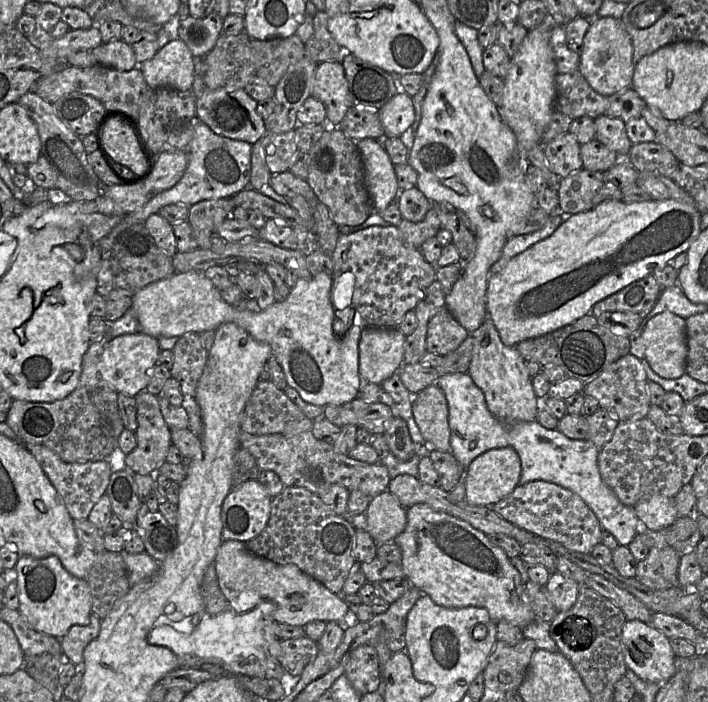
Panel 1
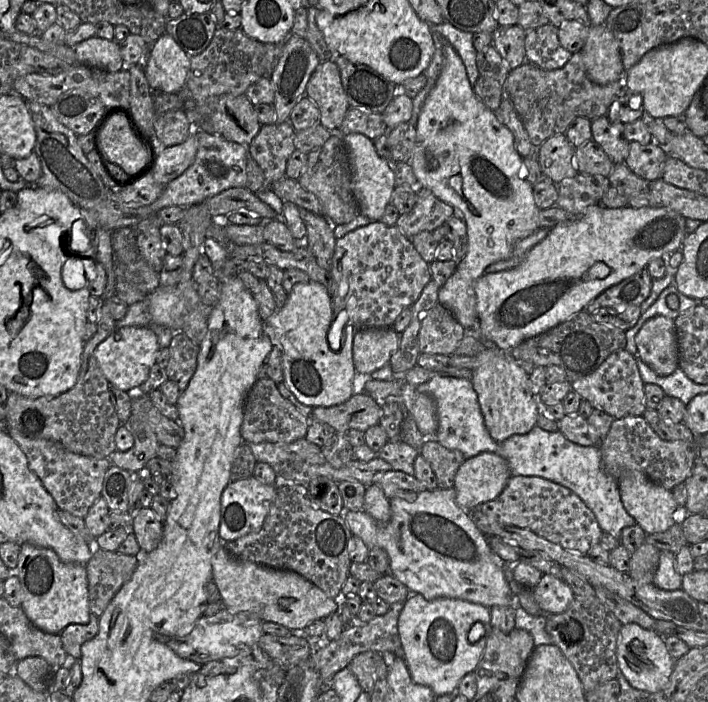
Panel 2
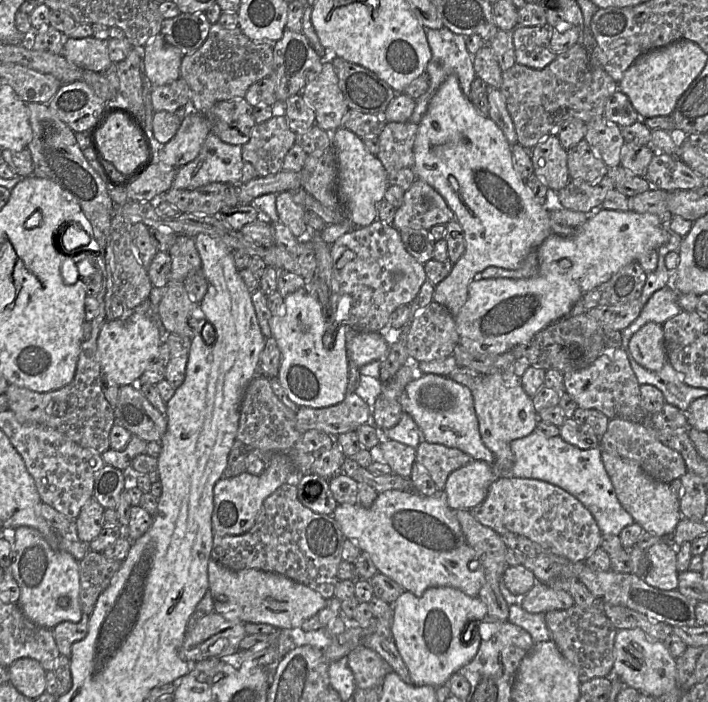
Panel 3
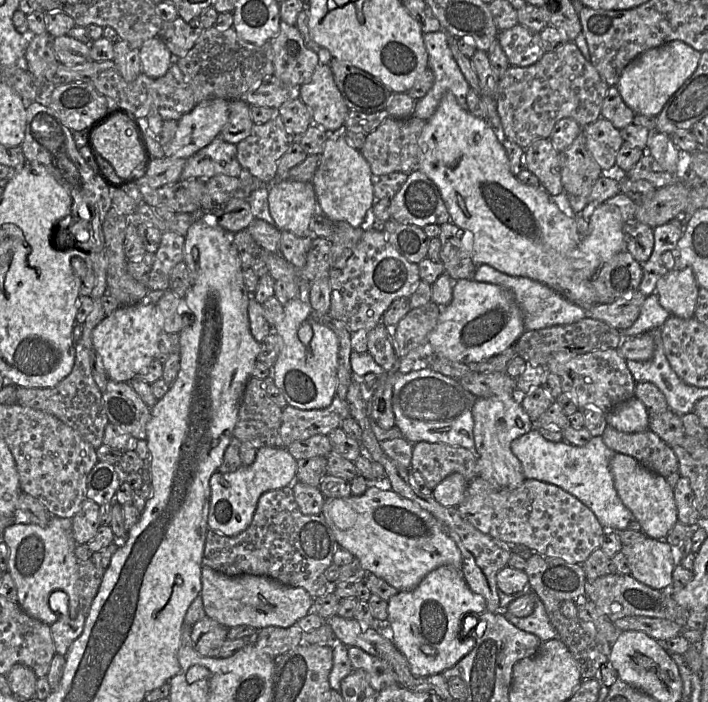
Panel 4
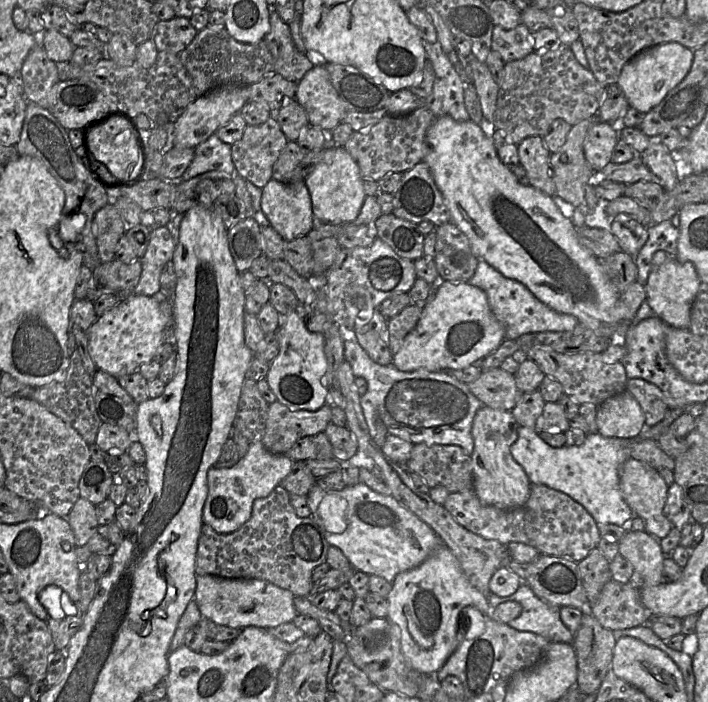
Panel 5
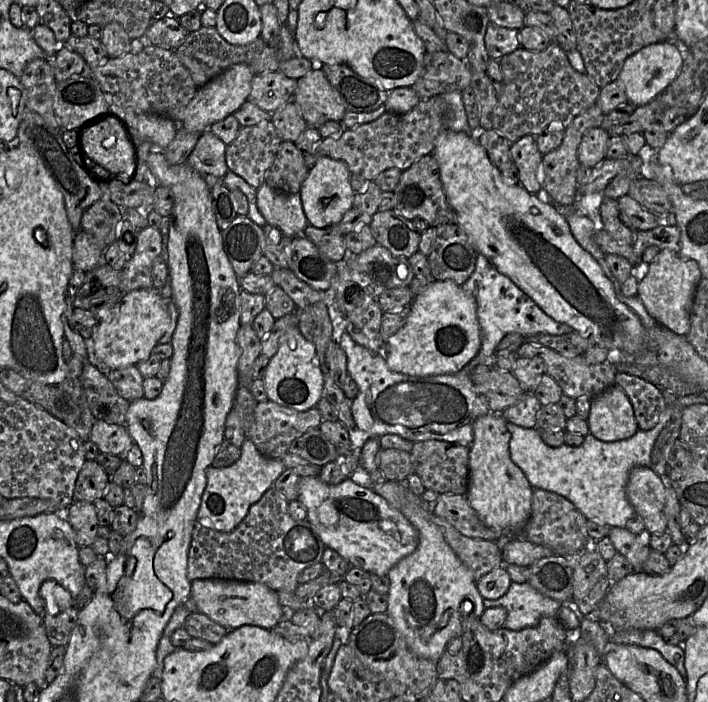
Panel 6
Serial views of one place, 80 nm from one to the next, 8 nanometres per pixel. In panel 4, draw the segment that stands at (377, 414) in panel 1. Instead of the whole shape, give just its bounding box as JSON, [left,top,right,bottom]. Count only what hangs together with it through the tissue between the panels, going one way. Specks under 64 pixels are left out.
[280,397,350,448]

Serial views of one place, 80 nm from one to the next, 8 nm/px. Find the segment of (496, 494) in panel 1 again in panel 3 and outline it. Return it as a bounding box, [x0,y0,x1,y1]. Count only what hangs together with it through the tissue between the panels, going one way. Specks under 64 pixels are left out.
[443,460,495,510]

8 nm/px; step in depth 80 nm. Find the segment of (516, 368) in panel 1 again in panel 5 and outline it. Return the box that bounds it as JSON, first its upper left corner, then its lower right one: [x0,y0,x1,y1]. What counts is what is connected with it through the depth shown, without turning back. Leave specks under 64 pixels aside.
[471,405,531,509]

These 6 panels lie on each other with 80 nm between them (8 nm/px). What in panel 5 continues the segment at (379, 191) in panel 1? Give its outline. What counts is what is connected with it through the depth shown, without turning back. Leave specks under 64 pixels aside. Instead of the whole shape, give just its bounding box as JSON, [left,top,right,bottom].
[304,145,366,224]

